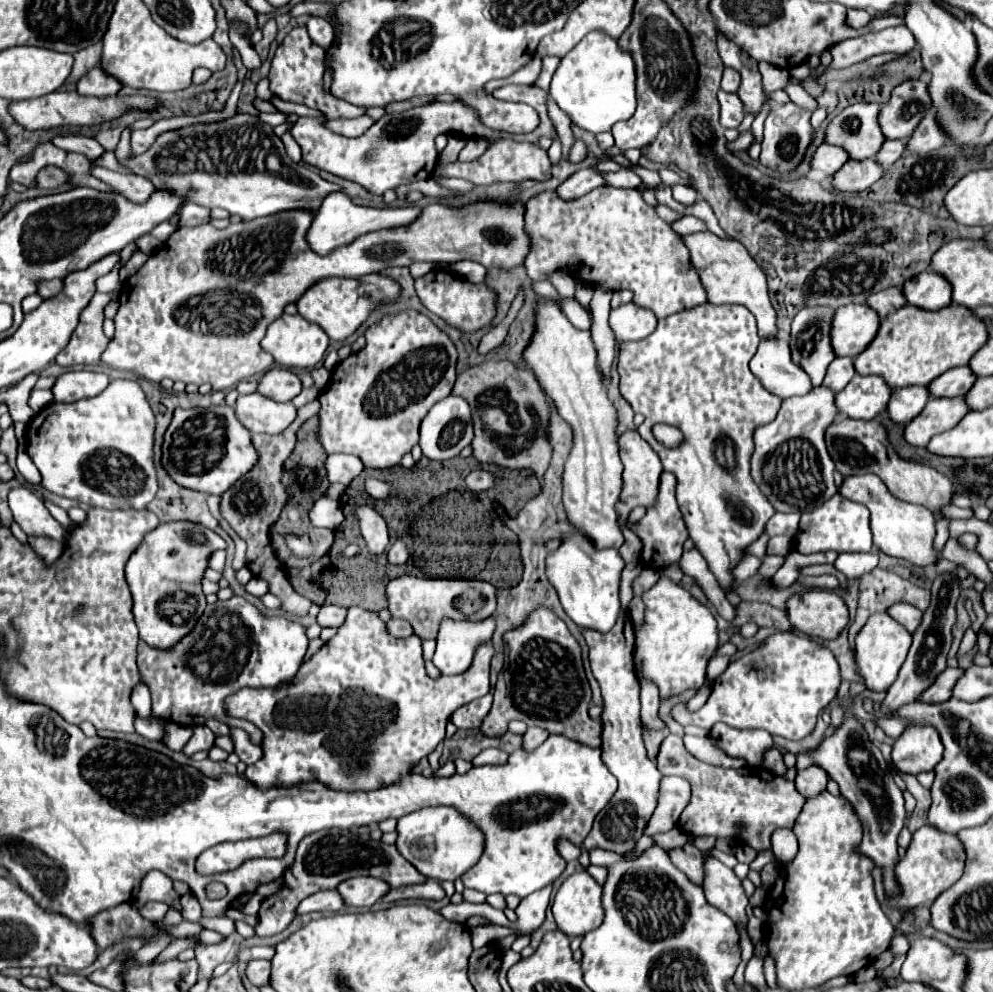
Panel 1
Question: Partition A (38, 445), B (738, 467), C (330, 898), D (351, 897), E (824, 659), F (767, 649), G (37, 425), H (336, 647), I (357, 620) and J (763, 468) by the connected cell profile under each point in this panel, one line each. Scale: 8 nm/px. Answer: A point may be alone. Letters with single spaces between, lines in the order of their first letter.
A G
B
C
D
E F
H I
J

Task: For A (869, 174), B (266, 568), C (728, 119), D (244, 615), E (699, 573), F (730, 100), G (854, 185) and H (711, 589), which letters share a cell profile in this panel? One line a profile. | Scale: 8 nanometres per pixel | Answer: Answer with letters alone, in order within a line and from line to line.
A G
B
C F
D
E H

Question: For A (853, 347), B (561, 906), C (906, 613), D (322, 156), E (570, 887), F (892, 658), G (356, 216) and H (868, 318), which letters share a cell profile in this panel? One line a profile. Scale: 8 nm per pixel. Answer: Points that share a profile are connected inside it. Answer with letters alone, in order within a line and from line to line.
A H
B E
C
D
F
G

